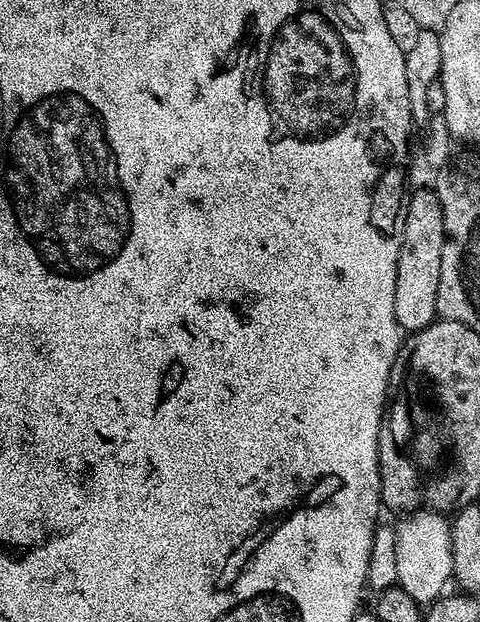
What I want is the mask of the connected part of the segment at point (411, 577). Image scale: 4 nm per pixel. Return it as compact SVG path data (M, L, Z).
M417 512L406 517L402 526L396 527L397 547L395 548L395 568L397 569L396 583L402 590L419 604L432 604L446 593L445 585L450 585L453 576L453 553L451 552L451 522L444 513Z

